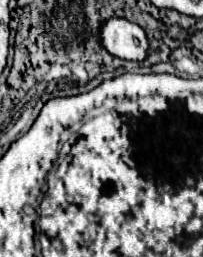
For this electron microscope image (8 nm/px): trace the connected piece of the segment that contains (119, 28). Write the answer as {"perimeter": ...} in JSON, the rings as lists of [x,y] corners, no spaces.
{"perimeter":[[[112,17],[100,27],[98,35],[100,35],[100,47],[114,57],[128,61],[142,61],[148,55],[146,33],[136,23]]]}

